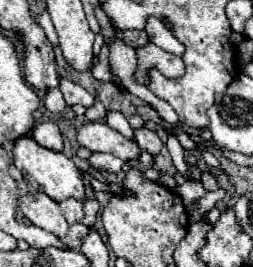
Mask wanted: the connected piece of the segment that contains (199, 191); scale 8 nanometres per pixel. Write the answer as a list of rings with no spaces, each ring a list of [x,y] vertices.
[[[187,181],[181,187],[175,189],[175,193],[183,199],[183,205],[189,207],[191,203],[195,203],[197,199],[201,199],[203,195],[207,195],[207,189],[199,183],[199,181]]]

